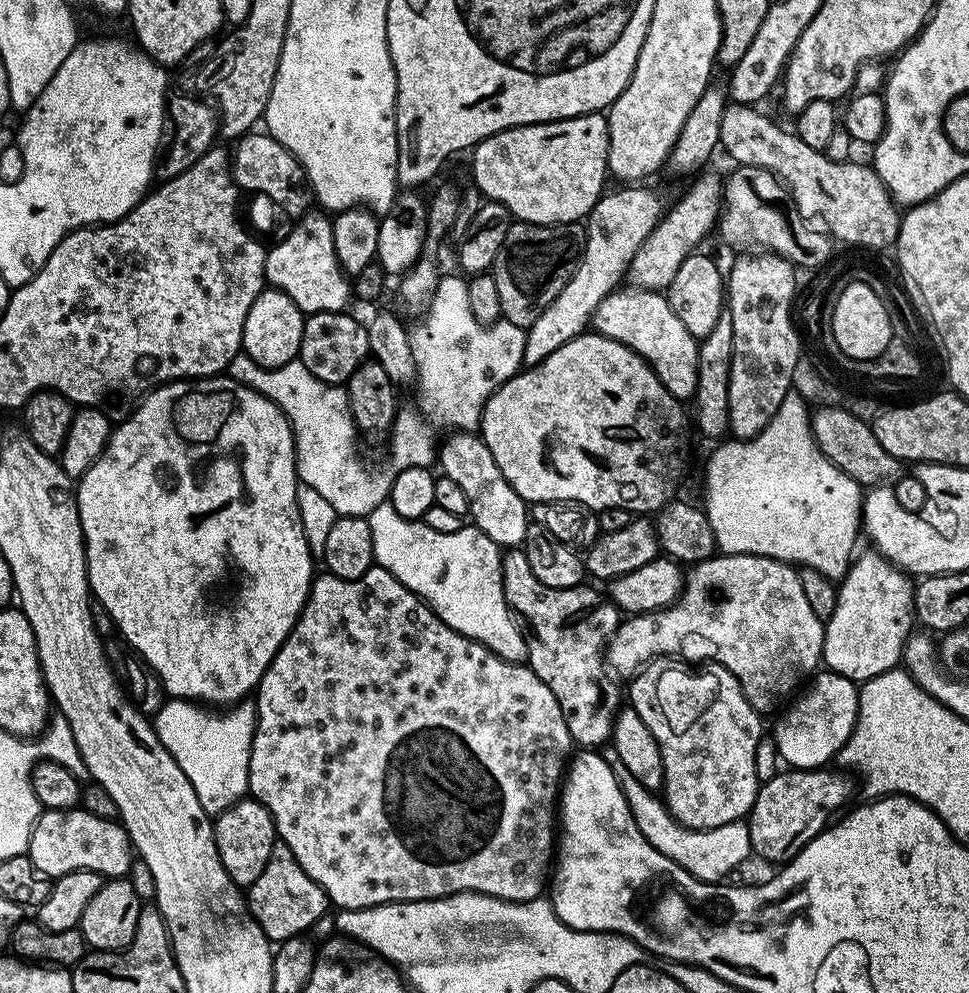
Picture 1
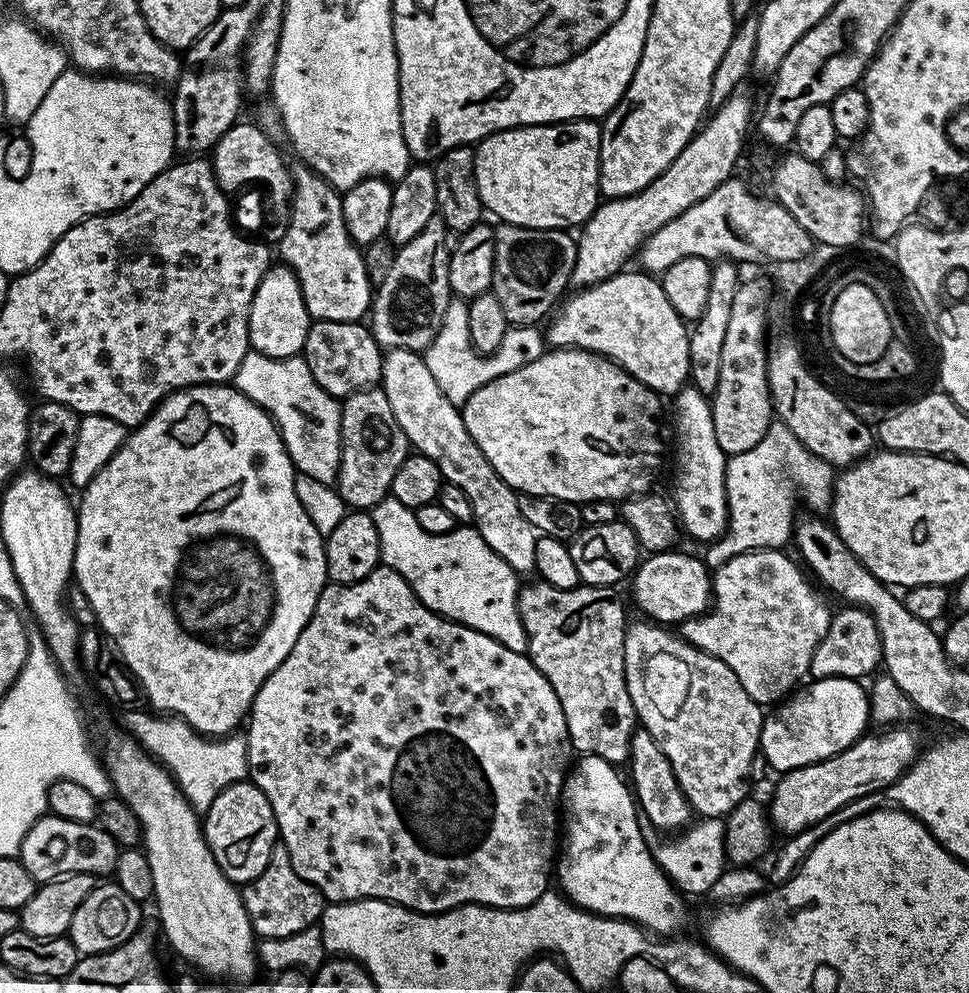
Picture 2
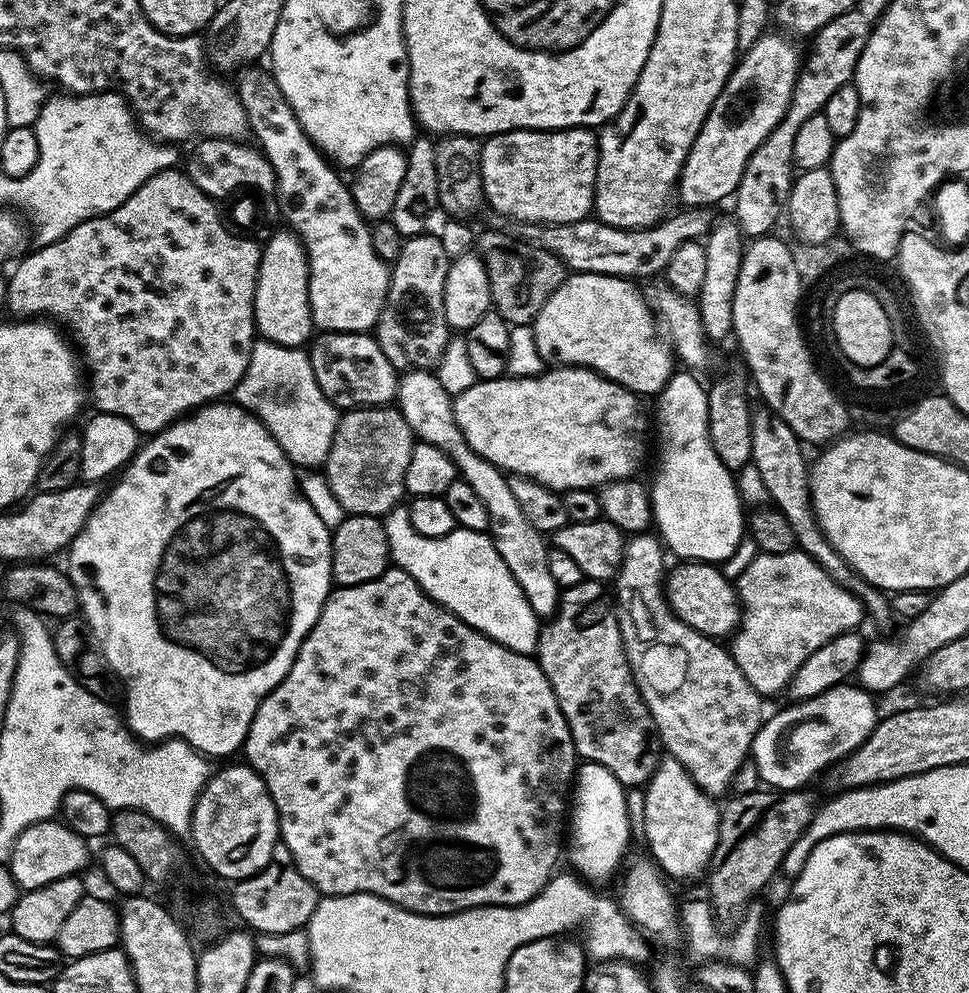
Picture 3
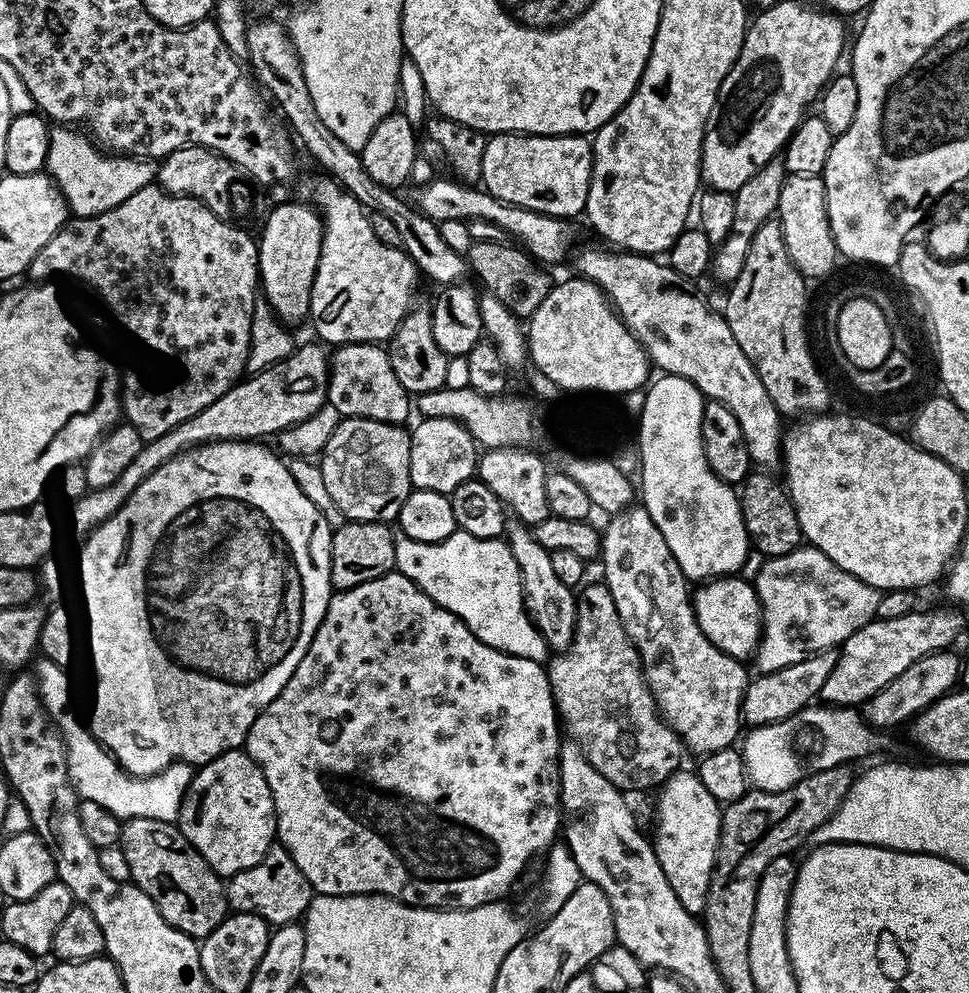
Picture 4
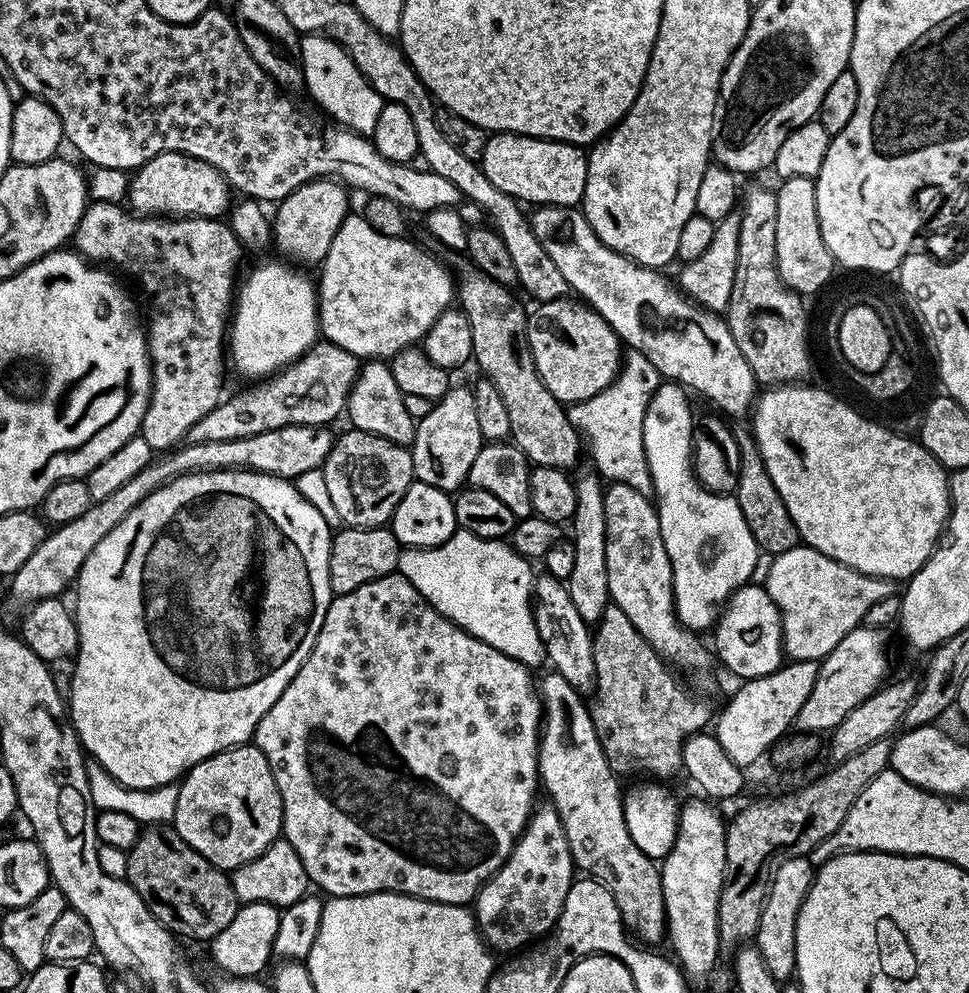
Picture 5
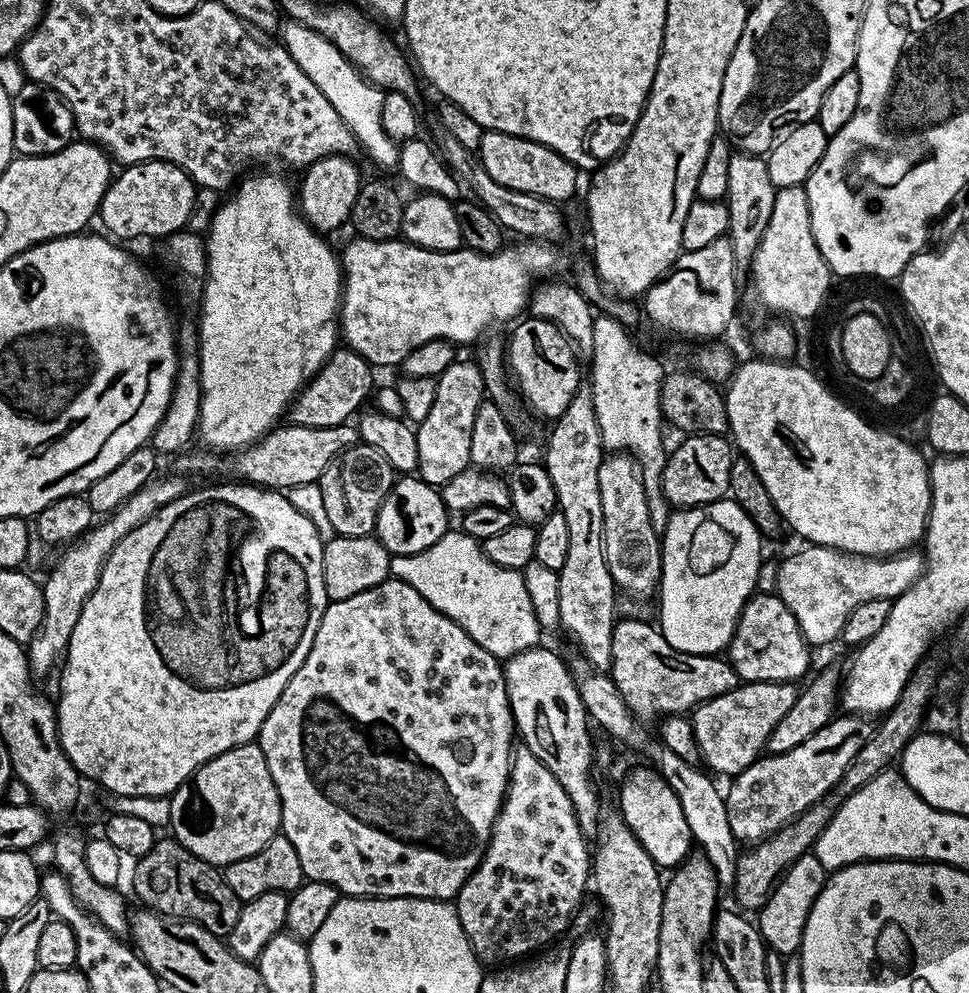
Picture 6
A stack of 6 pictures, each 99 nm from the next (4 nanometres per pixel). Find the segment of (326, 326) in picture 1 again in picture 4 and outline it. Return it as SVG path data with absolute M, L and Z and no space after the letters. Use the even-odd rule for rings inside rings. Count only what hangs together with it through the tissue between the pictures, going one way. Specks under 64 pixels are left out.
M342 344L330 356L327 403L332 404L341 417L374 418L378 422L404 424L407 421L408 408L410 412L410 393L394 375L394 366L390 366L387 347L380 344Z

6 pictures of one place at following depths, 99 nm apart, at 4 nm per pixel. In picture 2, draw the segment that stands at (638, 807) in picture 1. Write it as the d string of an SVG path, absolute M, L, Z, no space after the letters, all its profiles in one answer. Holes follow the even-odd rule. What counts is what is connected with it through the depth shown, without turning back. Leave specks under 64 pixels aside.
M700 818L695 822L689 823L679 834L672 834L669 840L663 840L661 833L657 829L648 826L643 829L644 840L648 843L648 848L652 851L652 857L656 859L656 864L665 872L668 879L681 893L689 892L692 896L700 896L711 893L714 882L726 870L726 846L724 845L724 826L725 821L720 818Z

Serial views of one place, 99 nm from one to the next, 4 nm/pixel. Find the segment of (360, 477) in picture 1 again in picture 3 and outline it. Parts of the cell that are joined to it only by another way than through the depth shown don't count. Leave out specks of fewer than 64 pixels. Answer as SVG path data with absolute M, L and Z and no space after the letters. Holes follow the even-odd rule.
M263 338L257 339L252 345L244 377L234 389L234 400L264 423L293 465L300 468L323 465L332 448L338 409L322 394L303 347L287 348Z

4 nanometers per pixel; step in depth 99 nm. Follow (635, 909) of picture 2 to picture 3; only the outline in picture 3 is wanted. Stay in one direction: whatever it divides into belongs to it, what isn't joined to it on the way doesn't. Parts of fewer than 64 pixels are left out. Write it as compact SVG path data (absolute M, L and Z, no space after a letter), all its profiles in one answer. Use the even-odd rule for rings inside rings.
M581 763L574 777L574 787L570 792L570 827L566 832L566 860L585 881L608 880L621 871L626 857L629 855L628 843L632 840L632 824L628 821L628 800L623 784L606 770L606 766Z

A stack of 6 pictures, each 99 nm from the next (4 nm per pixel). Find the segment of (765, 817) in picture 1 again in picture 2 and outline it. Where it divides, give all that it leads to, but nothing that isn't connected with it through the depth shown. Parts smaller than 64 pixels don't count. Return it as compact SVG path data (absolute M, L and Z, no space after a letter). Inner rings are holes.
M892 726L887 730L876 730L880 732L874 733L873 736L864 734L844 752L836 753L816 764L790 769L783 773L772 792L772 805L769 803L766 808L773 829L777 833L784 832L785 837L795 836L797 832L817 827L823 820L835 817L835 812L837 815L846 805L856 800L864 800L867 792L883 793L887 790L898 777L903 776L912 767L922 751L919 734L912 728L904 727L908 726Z

